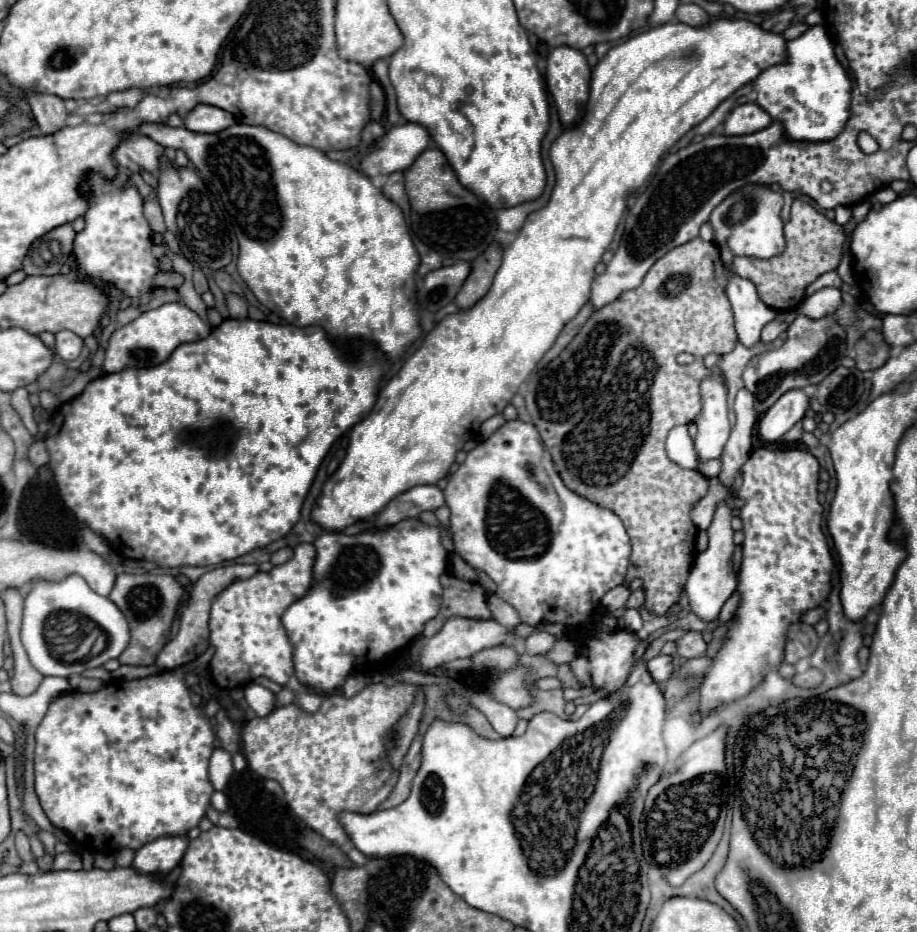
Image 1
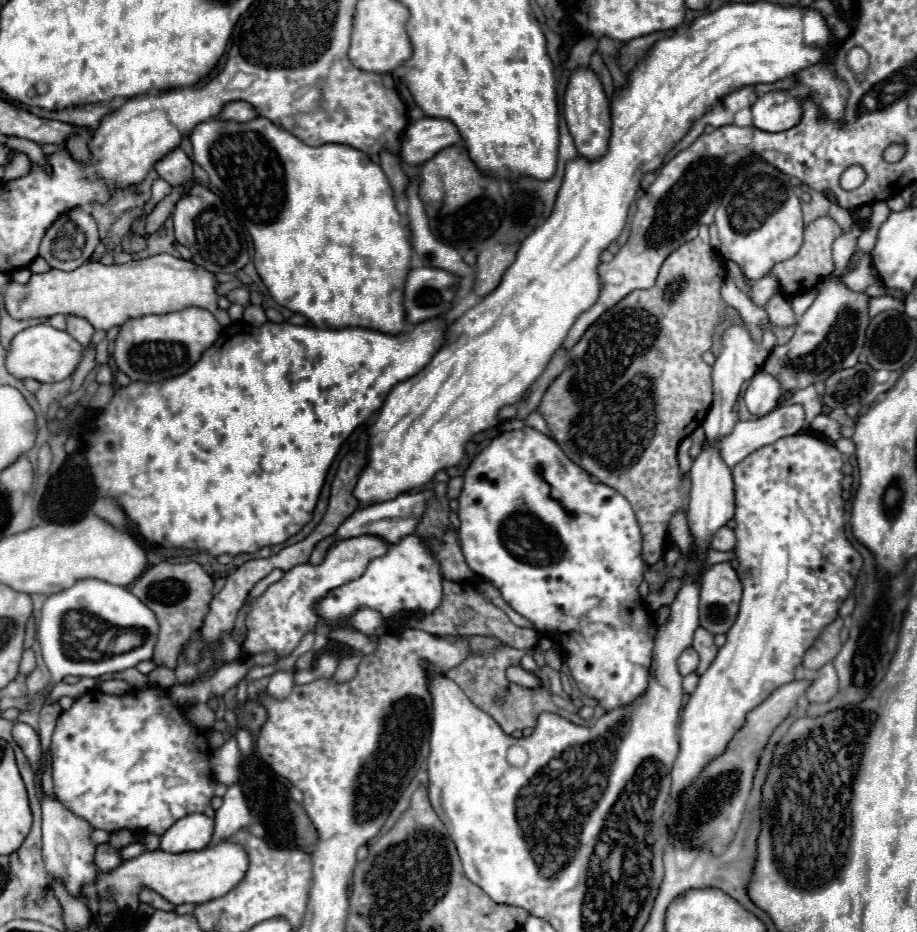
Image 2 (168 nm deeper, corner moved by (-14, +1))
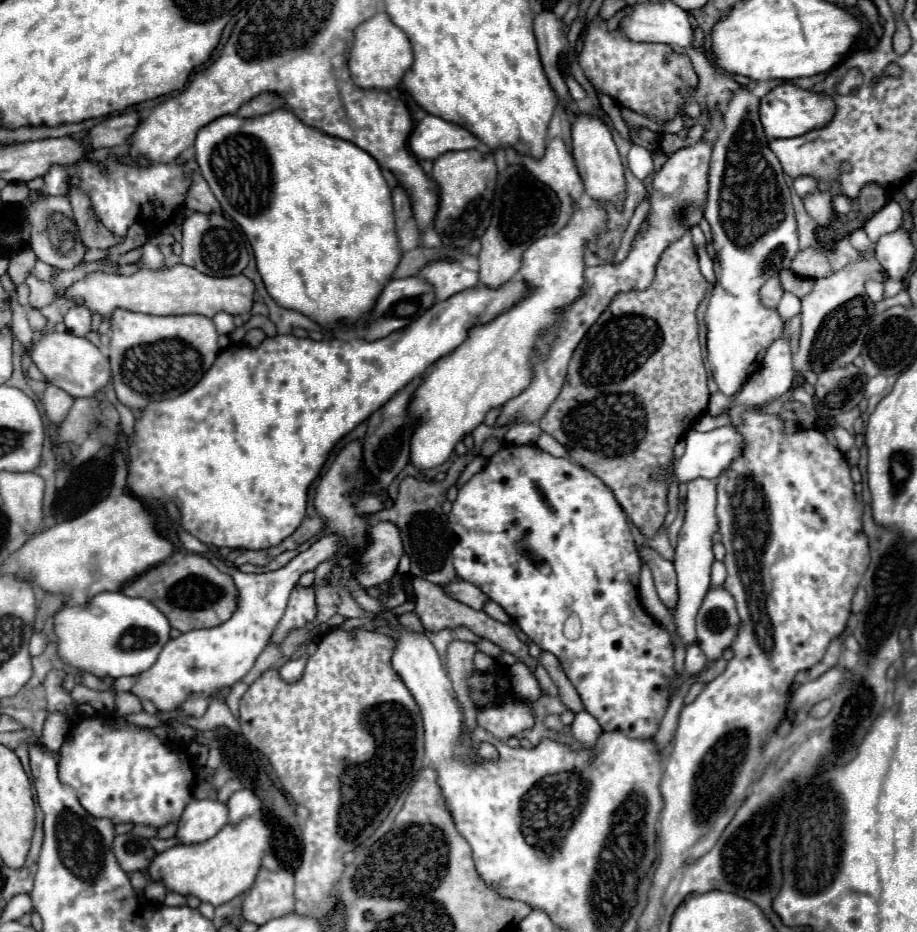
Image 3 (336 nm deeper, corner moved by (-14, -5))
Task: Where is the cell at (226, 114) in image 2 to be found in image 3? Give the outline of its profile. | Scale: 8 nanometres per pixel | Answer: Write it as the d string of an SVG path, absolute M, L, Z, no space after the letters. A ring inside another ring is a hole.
M266 93L266 95L258 95L254 97L252 101L244 103L240 109L238 109L238 117L242 119L250 119L250 117L258 117L258 115L264 115L264 113L270 113L270 111L276 111L284 105L284 101L278 97L278 95L272 95L272 93Z

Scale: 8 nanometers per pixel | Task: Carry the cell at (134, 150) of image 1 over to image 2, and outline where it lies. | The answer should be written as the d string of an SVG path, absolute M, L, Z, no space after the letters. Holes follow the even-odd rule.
M178 147L172 153L168 153L164 159L160 159L154 169L162 179L166 179L172 187L184 187L188 181L192 181L192 159Z

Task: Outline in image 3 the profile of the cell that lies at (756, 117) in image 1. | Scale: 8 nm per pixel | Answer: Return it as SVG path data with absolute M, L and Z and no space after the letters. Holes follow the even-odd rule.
M778 85L760 99L760 121L770 139L798 137L816 127L824 127L834 115L834 103L826 95L804 91L794 85Z

